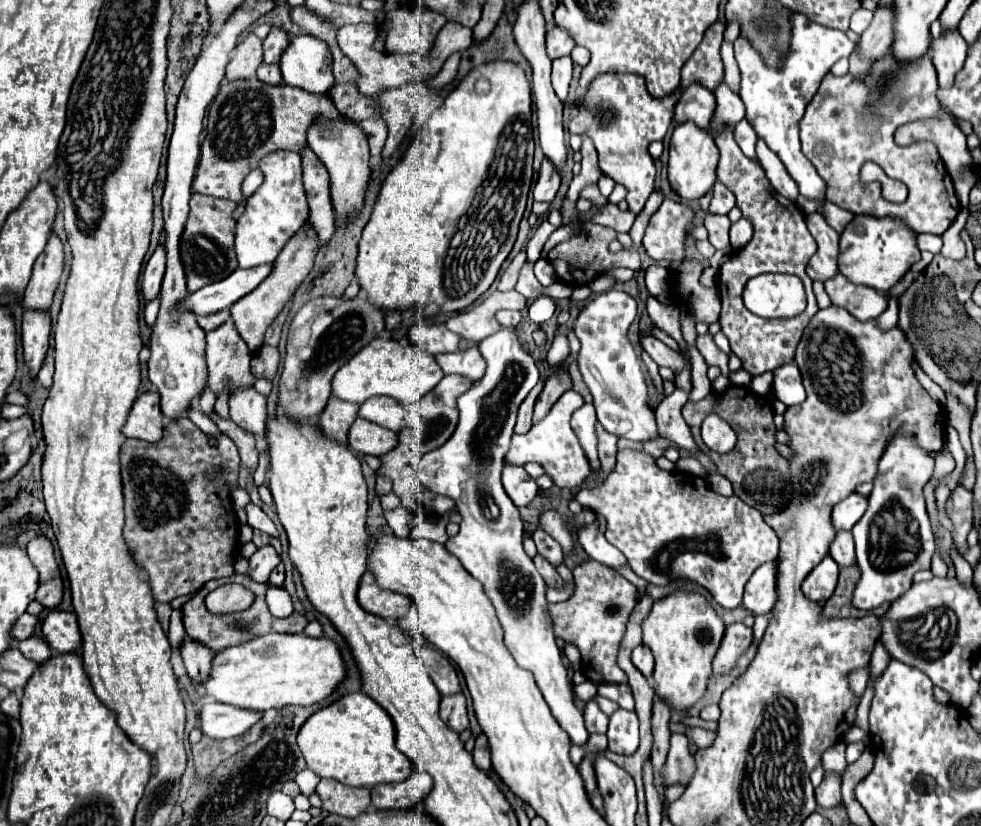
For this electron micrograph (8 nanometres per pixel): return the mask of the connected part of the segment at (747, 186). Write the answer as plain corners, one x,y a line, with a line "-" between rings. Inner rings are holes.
725,128
717,132
715,144
719,148
719,166
717,166
717,178
737,196
737,208
741,210
743,218
747,218
753,224
753,238
747,246
737,250
731,260
727,260
719,268
719,296
721,296
721,332
729,338
731,350
737,352
737,356
743,362
743,368
751,372
751,376
763,374
767,370
775,370
781,364
789,364
795,356
795,348
801,340
801,334
813,314
819,310
815,302
815,294
811,290
811,278
805,272
805,266
809,258
817,250
815,238
809,234
805,216
795,202
789,202
783,198
775,188
769,184
763,168
759,162
747,158
737,142
733,140
733,128
-
761,272
787,272
801,278
805,292
807,292
807,310
795,318
789,319
764,319
751,314
741,296
743,288
753,274

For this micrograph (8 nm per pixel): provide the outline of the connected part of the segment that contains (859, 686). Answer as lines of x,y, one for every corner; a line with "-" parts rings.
869,664
863,666
863,670
853,670
849,674
849,686
851,686
851,692
857,694
859,698
863,696
865,688
867,688
867,682
869,682

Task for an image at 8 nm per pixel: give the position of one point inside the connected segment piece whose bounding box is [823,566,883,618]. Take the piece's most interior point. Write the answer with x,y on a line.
839,605

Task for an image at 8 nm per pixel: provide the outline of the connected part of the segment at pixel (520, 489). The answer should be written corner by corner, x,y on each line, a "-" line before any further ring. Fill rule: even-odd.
505,466
501,482
503,482
507,496
513,500
517,508
527,506
539,492
535,480
519,466

